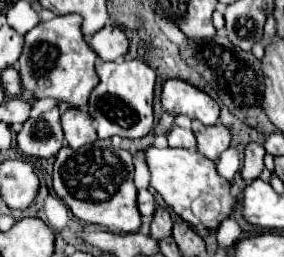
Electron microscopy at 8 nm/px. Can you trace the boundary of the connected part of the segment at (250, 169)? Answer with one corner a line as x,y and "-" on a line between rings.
248,143
246,145
246,151
244,151
244,165
242,165
242,171
240,175
246,179
246,181
252,181
252,179
258,179
258,175
262,173
264,169
264,147
260,143

